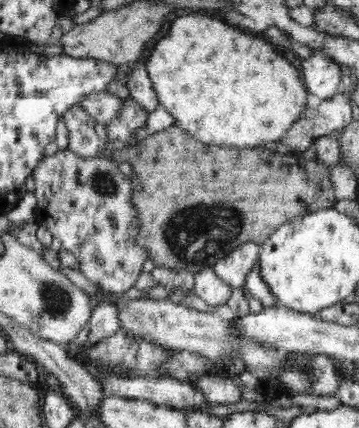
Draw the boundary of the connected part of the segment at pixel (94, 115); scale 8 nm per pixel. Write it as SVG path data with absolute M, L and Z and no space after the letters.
M93 90L93 92L87 92L84 98L76 104L73 104L73 106L81 107L89 118L105 127L109 125L114 120L114 116L120 112L121 99L108 90L101 90L99 92Z

